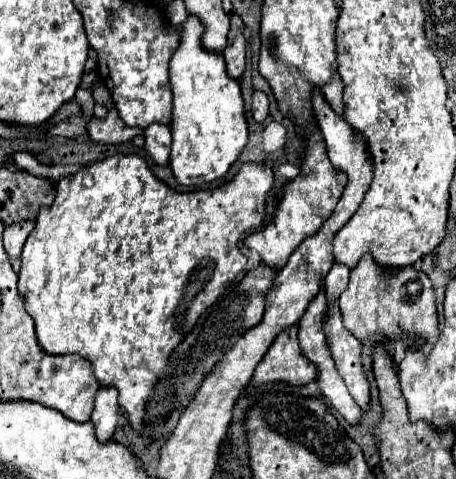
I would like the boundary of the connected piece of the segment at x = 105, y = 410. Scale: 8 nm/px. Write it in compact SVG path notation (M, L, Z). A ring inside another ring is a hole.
M101 388L95 398L95 410L91 416L95 424L95 434L99 442L113 440L119 422L119 404L117 404L117 390L115 388Z

